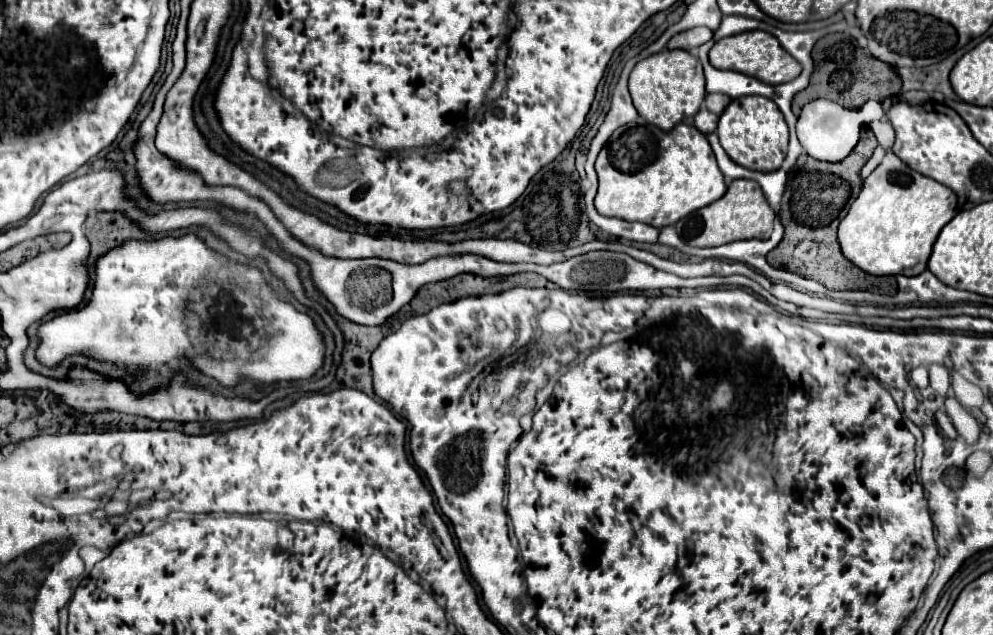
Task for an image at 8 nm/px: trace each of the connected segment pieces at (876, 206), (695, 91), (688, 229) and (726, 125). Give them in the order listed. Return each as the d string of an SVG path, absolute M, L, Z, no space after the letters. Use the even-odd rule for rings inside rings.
M889 120L871 122L869 128L885 148L883 162L867 176L863 190L839 224L843 256L875 276L917 276L927 268L941 228L957 214L957 196L947 186L911 170L891 150L895 132Z
M661 50L653 56L647 56L633 68L628 89L639 116L643 116L649 124L669 132L673 126L683 122L683 118L691 118L699 112L705 98L703 68L699 58L687 50Z
M733 180L723 198L681 218L675 224L675 228L677 228L677 234L681 236L681 240L689 246L721 246L721 244L729 244L733 240L769 238L771 230L773 230L773 220L775 220L775 212L767 204L757 182ZM753 234L759 234L759 236L753 236ZM711 242L721 242L721 244L711 244Z
M743 96L731 100L731 104L725 108L725 112L719 118L717 134L729 158L749 170L773 172L783 164L787 156L787 144L789 144L787 122L777 104L763 96Z

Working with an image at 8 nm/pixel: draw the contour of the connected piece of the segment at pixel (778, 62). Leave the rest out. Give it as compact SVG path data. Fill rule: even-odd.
M763 30L741 32L735 36L717 40L715 46L709 50L709 60L715 68L743 72L743 74L749 74L767 84L785 84L785 82L795 80L801 74L801 64L797 60L793 60L793 56L781 48L781 44L775 36L771 36L769 32L763 32Z

